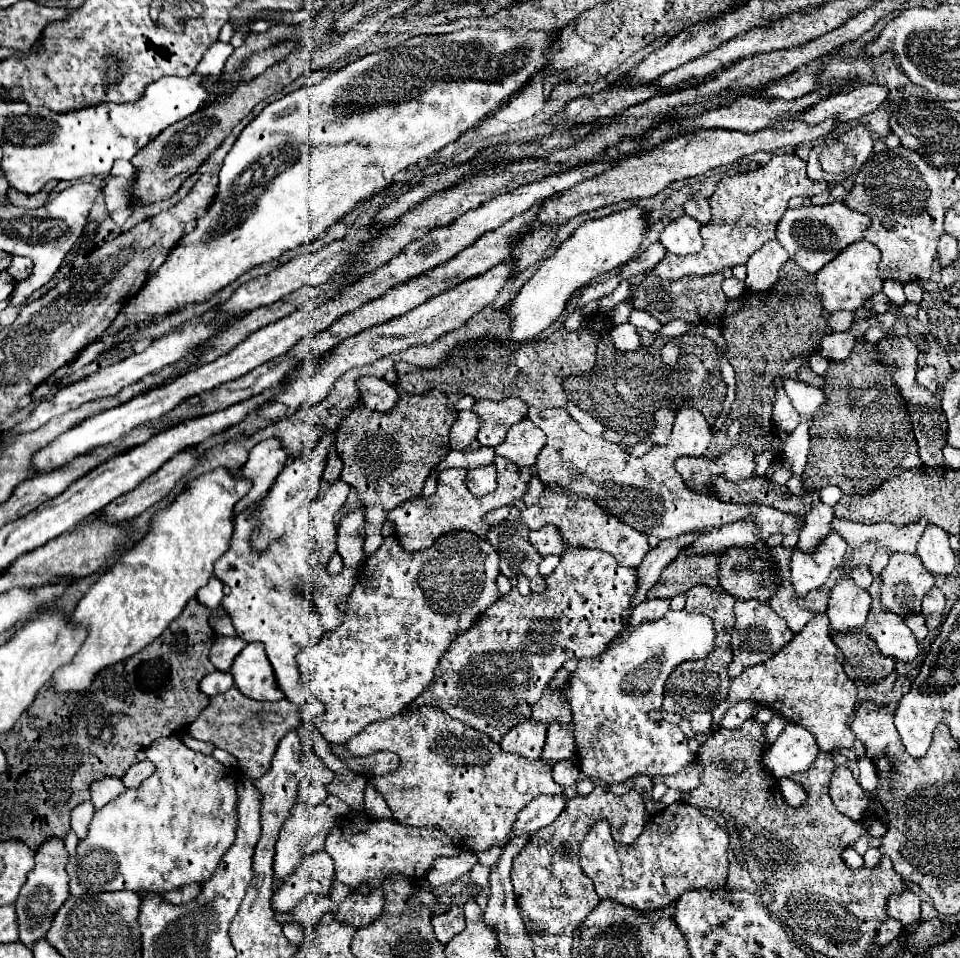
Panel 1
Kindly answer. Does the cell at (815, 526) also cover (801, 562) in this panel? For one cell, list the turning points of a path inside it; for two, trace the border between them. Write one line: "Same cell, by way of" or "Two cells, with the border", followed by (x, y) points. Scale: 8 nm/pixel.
Two cells, with the border (797, 548), (806, 553), (816, 553), (823, 546), (824, 539), (826, 539), (830, 532)

